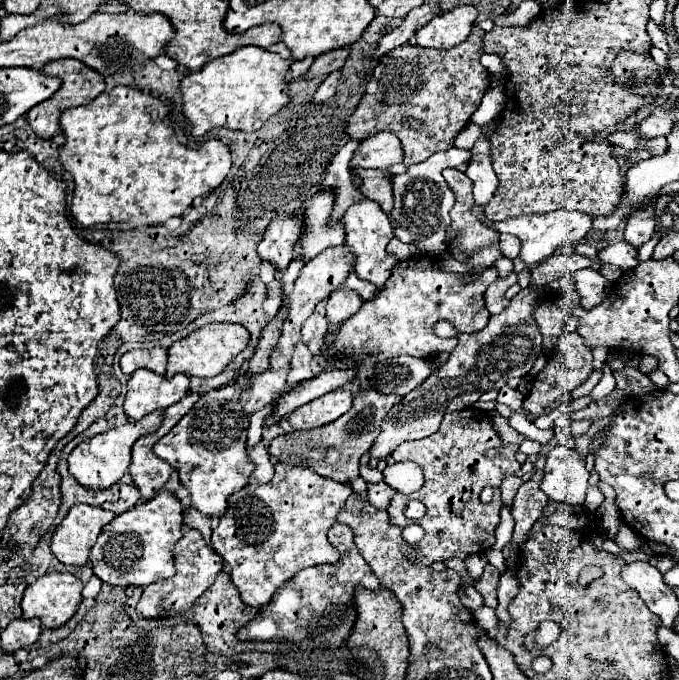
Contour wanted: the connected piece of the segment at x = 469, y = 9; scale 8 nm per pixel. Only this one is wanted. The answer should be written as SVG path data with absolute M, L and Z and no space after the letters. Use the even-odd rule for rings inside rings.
M458 5L456 9L434 17L424 29L416 33L416 45L428 49L452 49L466 41L478 11L474 5Z

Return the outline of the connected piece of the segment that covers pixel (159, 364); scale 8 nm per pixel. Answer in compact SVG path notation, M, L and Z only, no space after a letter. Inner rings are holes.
M156 347L156 349L132 349L128 353L122 355L120 367L122 373L130 375L136 369L148 369L154 371L158 375L166 373L166 361L168 359L168 351L164 347Z

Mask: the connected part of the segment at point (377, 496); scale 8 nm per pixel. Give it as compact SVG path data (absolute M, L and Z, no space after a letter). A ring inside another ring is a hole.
M384 481L368 485L368 499L370 499L372 505L378 507L378 509L386 509L392 495L394 495L394 489L390 489Z

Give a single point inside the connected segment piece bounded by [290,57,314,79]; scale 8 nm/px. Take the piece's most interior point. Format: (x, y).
(299, 68)

